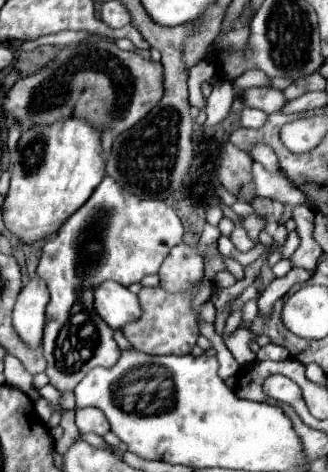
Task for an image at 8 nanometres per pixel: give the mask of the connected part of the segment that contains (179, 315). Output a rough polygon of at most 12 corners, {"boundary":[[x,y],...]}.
{"boundary":[[142,287],[144,313],[122,327],[148,355],[188,355],[200,335],[190,301]]}

